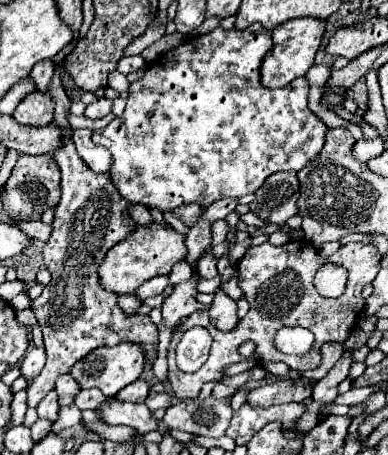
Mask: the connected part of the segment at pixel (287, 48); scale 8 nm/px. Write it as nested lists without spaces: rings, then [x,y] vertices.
[[[297,18],[297,20],[287,20],[279,26],[273,28],[273,46],[265,54],[261,62],[261,84],[265,88],[283,88],[289,82],[293,82],[299,76],[305,76],[307,70],[315,62],[315,54],[321,46],[323,34],[325,34],[325,20],[317,18]]]

